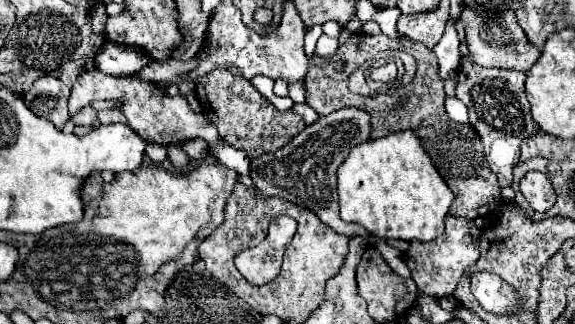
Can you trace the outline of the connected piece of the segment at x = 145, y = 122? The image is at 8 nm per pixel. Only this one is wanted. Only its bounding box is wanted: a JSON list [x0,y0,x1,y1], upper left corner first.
[69,68,249,176]

